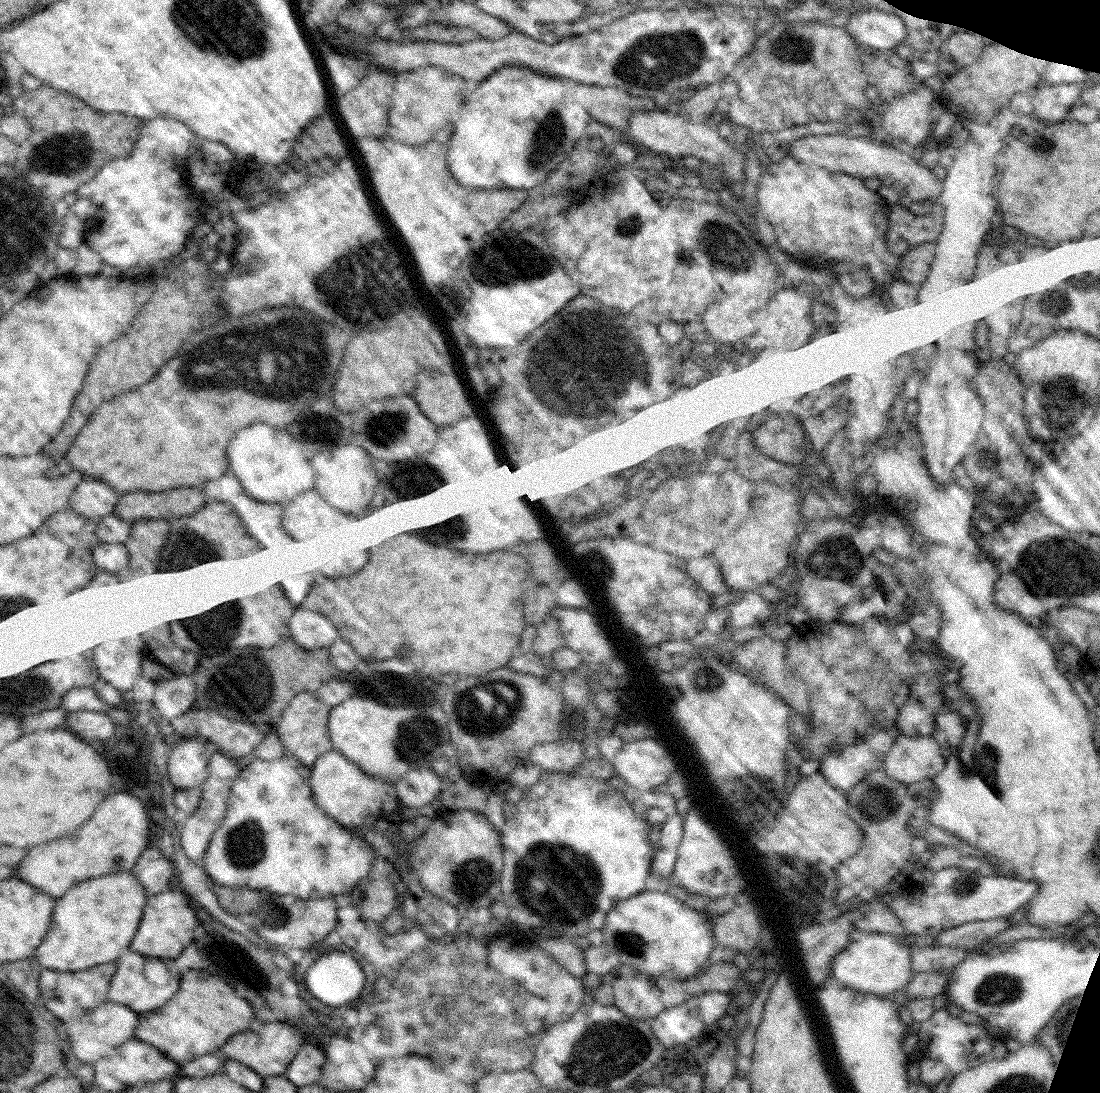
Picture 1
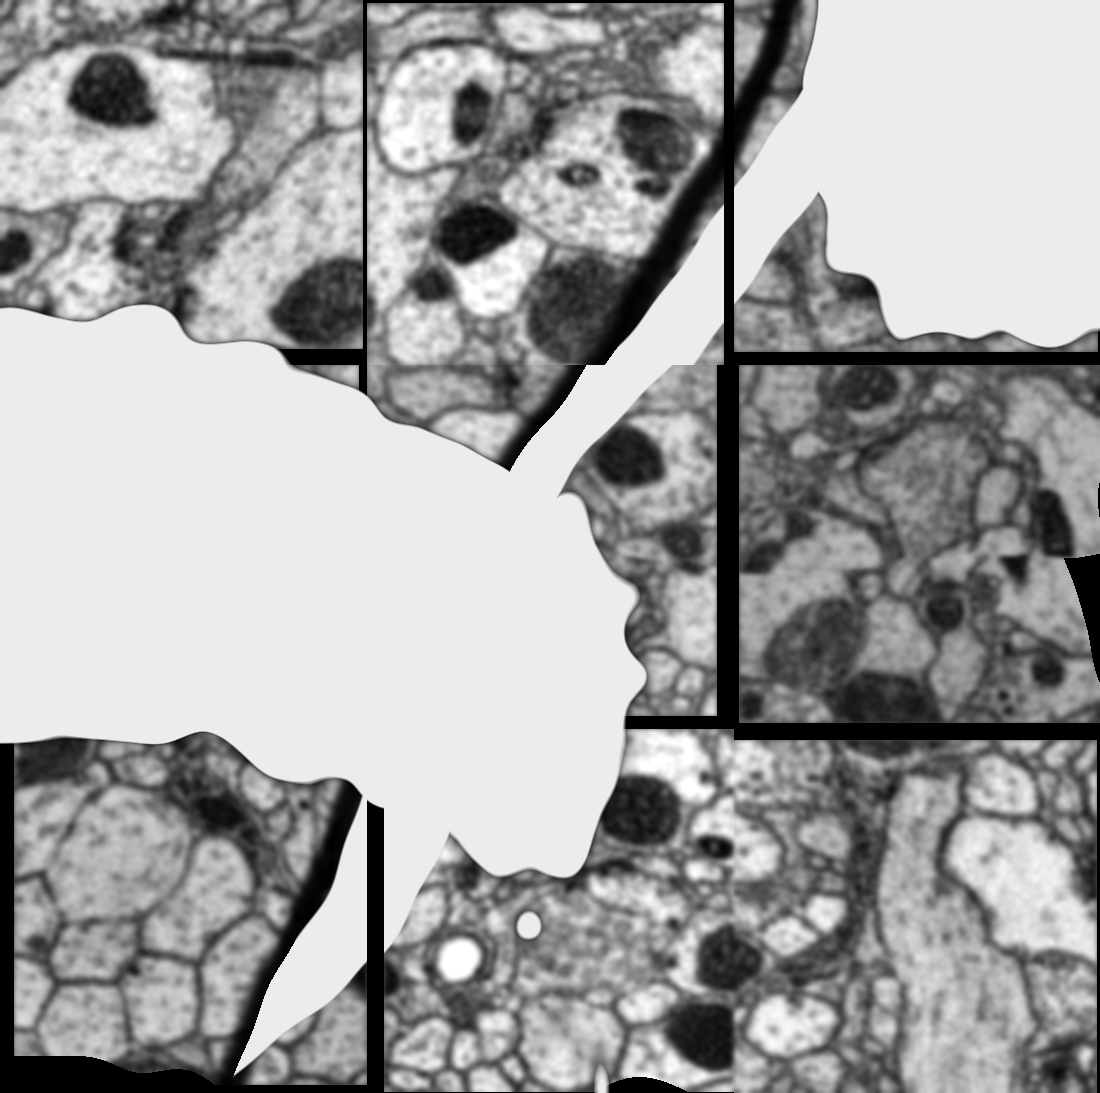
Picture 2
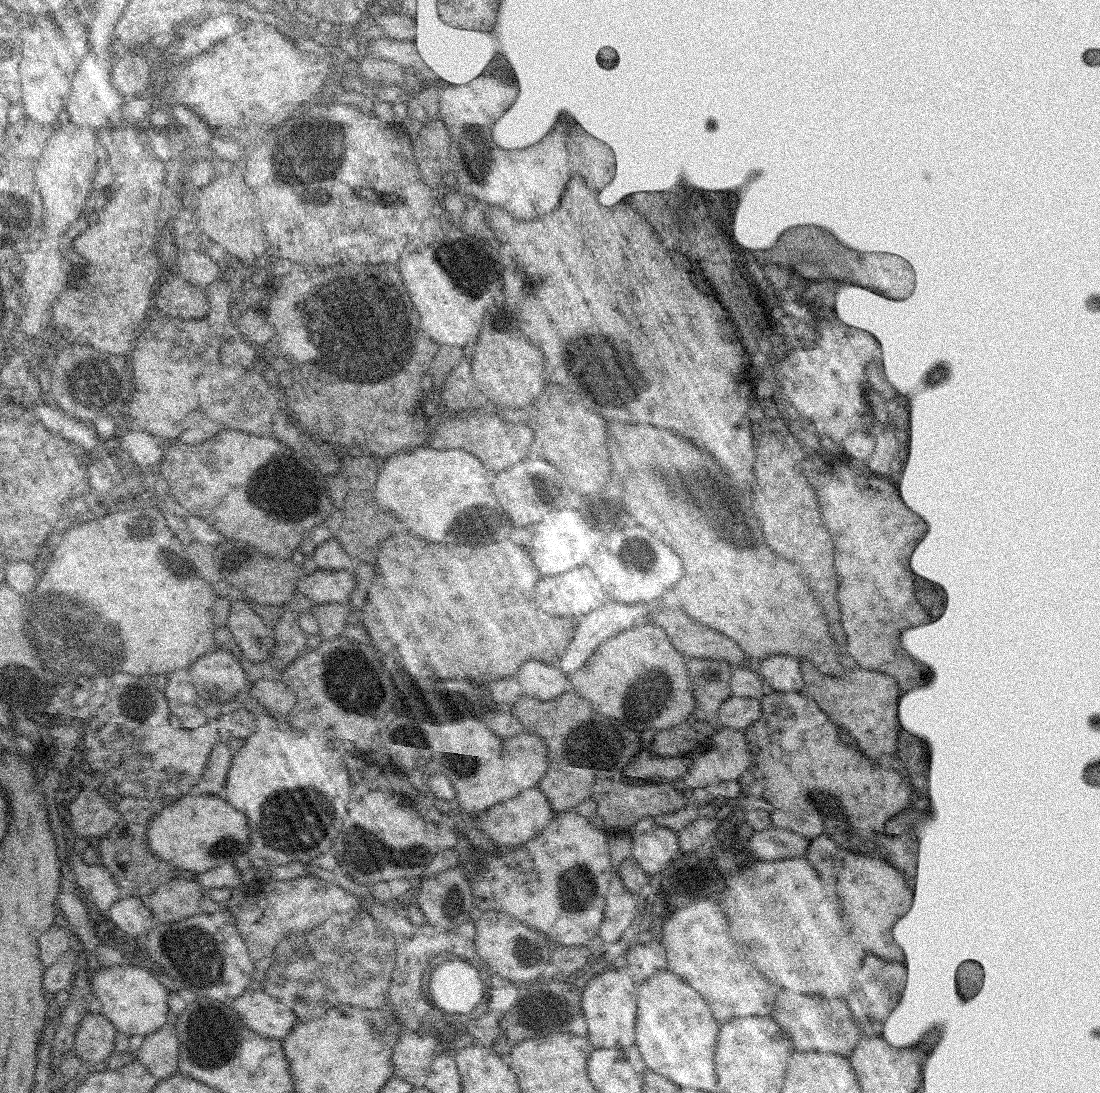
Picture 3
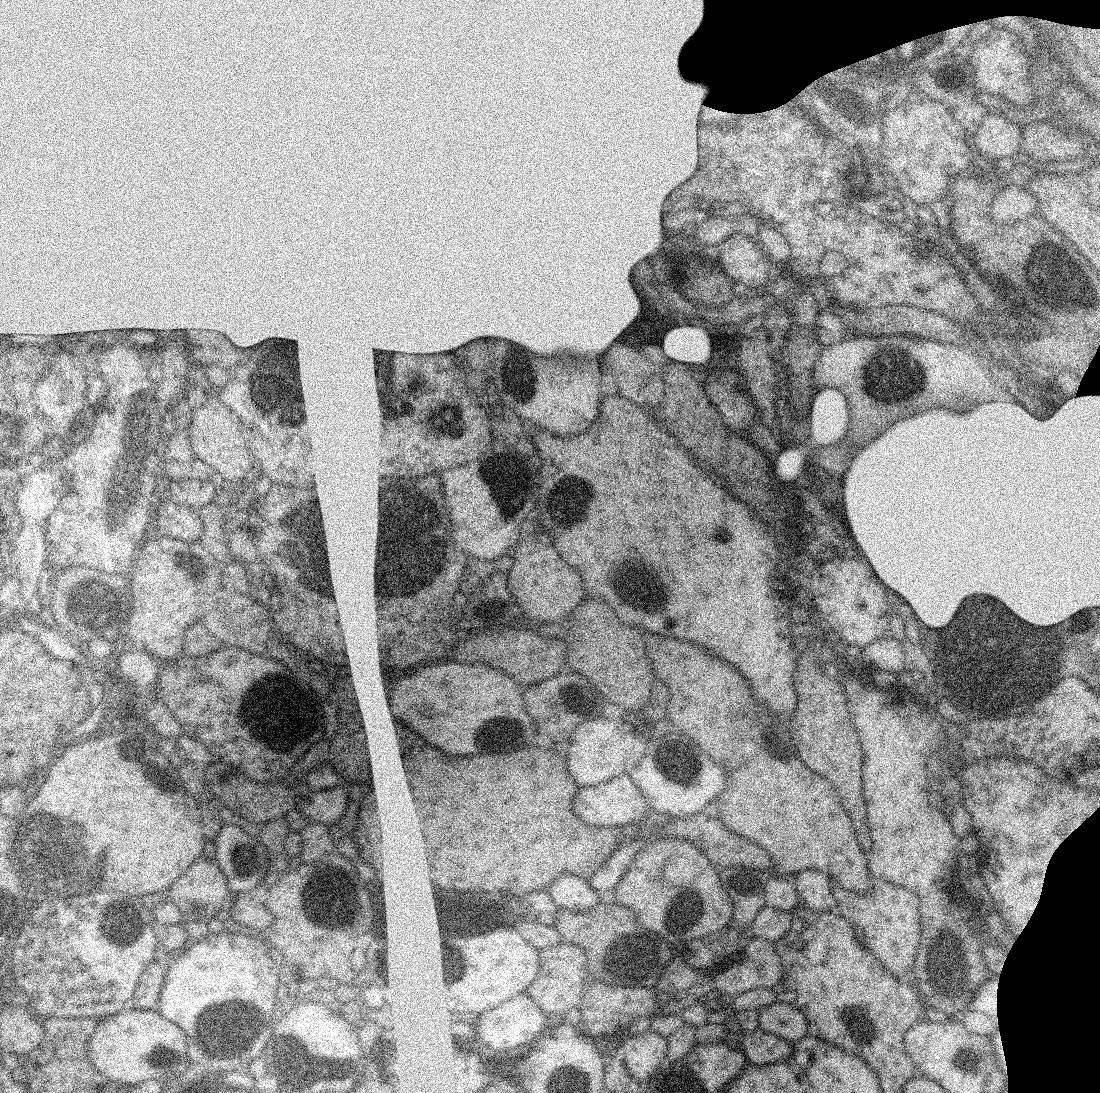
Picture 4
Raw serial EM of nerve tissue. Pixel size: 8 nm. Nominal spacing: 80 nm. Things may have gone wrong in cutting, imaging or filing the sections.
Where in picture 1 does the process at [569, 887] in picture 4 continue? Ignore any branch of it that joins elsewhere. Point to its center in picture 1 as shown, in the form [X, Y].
[311, 631]

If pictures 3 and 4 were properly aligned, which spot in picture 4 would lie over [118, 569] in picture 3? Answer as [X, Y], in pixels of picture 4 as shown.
[107, 789]

